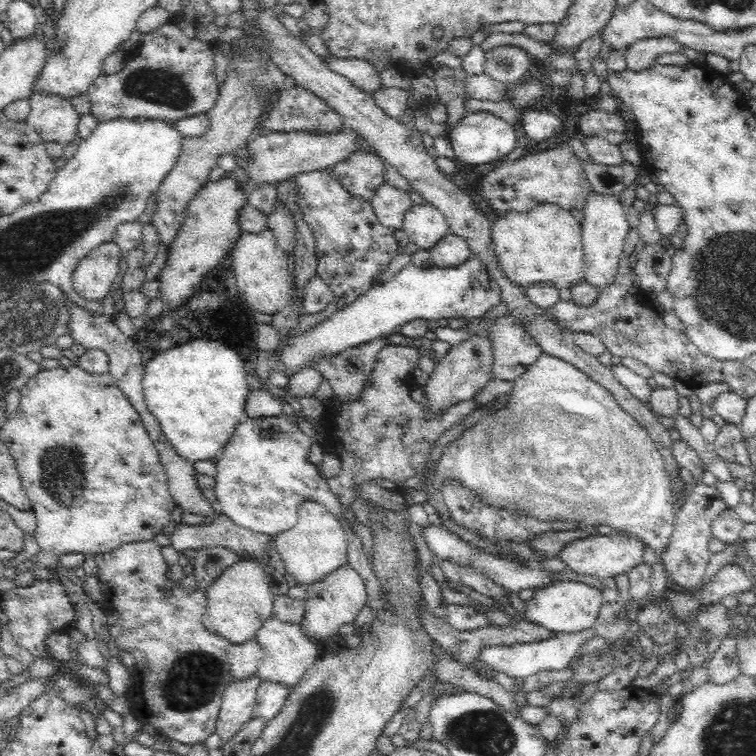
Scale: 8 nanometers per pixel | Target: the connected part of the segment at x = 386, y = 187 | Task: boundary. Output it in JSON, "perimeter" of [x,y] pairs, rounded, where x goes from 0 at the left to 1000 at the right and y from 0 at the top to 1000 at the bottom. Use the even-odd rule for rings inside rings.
{"perimeter":[[[515,242],[507,243],[497,253],[489,269],[503,295],[512,303],[522,304],[533,302],[537,280],[545,272],[542,258]]]}

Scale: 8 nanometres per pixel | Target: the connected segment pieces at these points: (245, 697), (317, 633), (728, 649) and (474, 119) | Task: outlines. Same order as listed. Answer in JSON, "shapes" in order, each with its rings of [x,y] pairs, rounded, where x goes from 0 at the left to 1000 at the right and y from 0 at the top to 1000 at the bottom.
{"shapes":[[[[336,890],[320,899],[308,899],[308,903],[298,910],[283,966],[294,981],[310,974],[319,966],[321,958],[333,951],[345,901]]],[[[452,749],[427,762],[426,767],[403,775],[403,811],[396,823],[399,836],[410,847],[419,849],[439,849],[448,841],[447,833],[455,825],[467,825],[476,815],[476,807],[485,800],[487,787],[481,766],[466,749]]],[[[967,840],[954,845],[950,858],[938,873],[937,899],[944,905],[960,905],[979,894],[976,845]]],[[[646,147],[619,148],[606,164],[598,165],[593,184],[602,206],[619,217],[643,217],[664,206],[669,208],[683,193],[683,177],[677,165]]]]}

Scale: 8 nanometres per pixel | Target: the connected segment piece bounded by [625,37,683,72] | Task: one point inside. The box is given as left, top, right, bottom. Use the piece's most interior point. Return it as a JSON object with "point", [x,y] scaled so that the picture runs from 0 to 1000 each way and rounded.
{"point":[847,73]}

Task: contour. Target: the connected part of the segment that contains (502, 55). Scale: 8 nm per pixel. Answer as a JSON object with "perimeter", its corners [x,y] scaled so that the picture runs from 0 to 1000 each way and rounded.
{"perimeter":[[[661,60],[642,69],[640,97],[652,106],[681,111],[697,101],[705,77],[698,67],[677,60]]]}

